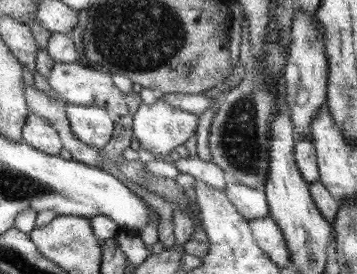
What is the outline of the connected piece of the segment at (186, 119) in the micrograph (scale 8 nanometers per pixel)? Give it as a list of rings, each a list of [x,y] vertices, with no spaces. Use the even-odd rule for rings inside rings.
[[[159,98],[153,104],[143,102],[133,116],[132,133],[139,140],[141,149],[154,153],[157,157],[171,153],[178,145],[183,145],[196,133],[199,116],[183,111]]]

